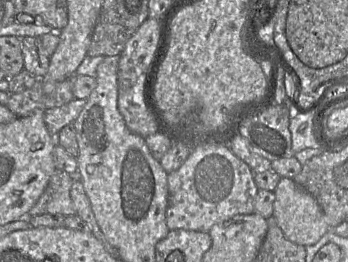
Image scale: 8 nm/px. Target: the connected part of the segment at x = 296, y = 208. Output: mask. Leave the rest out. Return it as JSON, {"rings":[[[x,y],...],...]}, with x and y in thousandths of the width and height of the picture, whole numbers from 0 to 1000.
{"rings":[[[810,676],[787,737],[784,824],[833,920],[899,935],[943,885],[948,863],[922,786],[842,683]]]}

